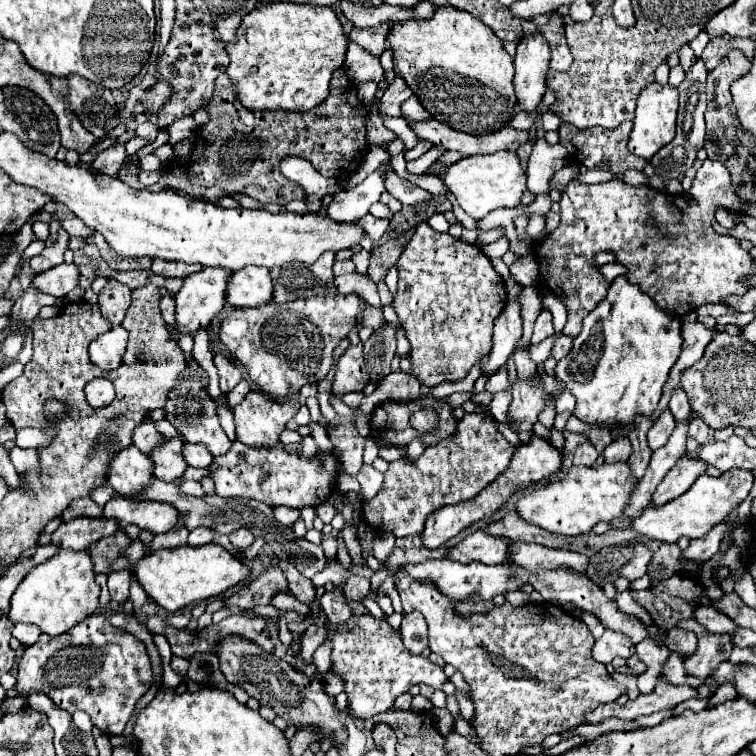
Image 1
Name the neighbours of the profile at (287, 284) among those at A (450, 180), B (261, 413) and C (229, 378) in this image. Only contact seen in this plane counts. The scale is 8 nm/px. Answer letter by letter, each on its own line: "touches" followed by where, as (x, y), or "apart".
A: apart
B: apart
C: apart

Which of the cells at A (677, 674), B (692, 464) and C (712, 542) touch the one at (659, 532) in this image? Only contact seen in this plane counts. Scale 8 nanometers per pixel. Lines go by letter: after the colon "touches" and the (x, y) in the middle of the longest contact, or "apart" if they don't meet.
A: apart
B: touches (680, 494)
C: touches (709, 529)

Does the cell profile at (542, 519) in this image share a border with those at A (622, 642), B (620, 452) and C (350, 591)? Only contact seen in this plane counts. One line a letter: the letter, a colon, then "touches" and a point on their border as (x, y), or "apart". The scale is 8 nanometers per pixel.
A: apart
B: touches (616, 461)
C: apart

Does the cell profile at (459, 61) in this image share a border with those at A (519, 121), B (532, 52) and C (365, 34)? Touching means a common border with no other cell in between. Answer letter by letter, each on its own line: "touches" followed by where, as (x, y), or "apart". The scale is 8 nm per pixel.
A: touches (512, 117)
B: touches (513, 85)
C: touches (387, 35)

